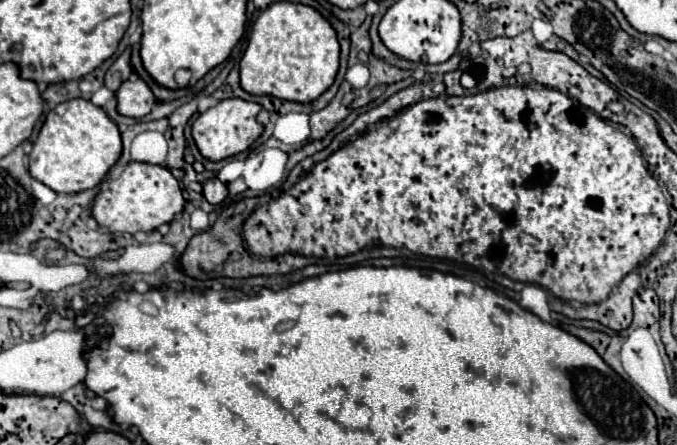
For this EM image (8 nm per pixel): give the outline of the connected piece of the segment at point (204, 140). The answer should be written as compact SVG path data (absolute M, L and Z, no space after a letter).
M233 97L233 99L223 99L215 107L209 107L205 113L201 113L191 129L201 155L211 161L221 161L237 153L243 153L263 133L263 125L257 121L259 111L261 111L259 103Z

